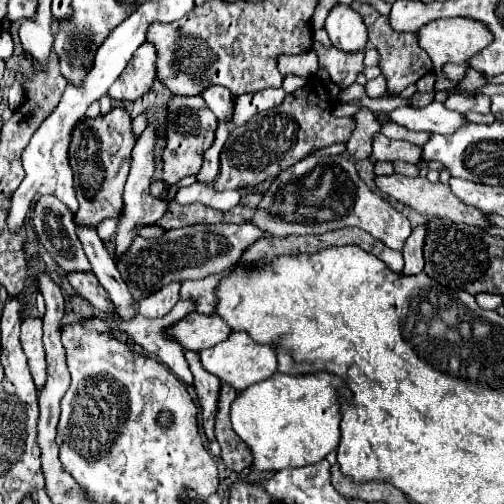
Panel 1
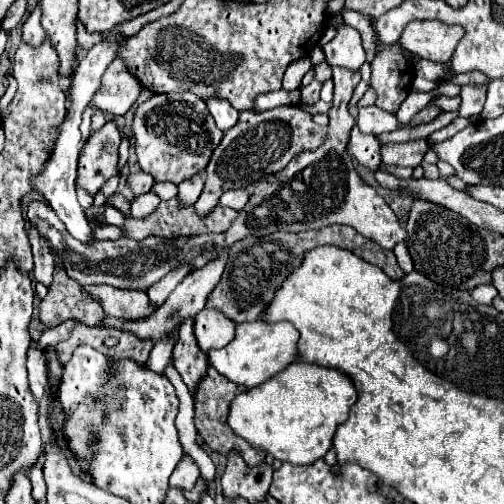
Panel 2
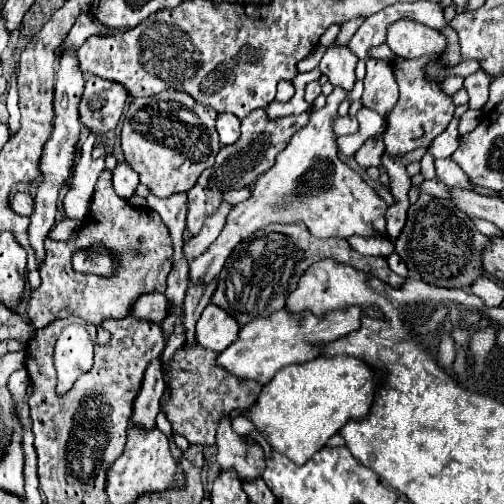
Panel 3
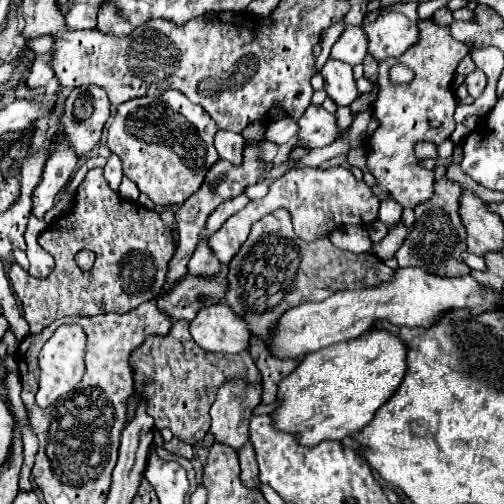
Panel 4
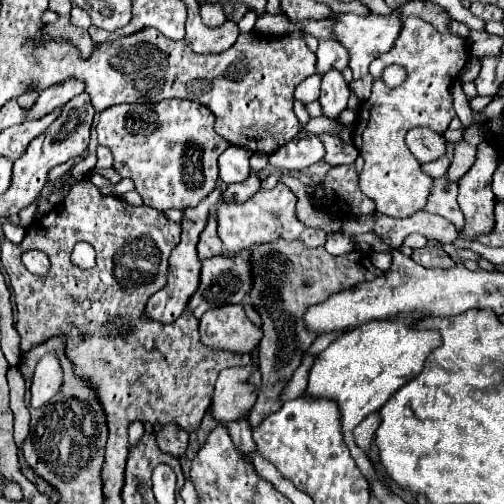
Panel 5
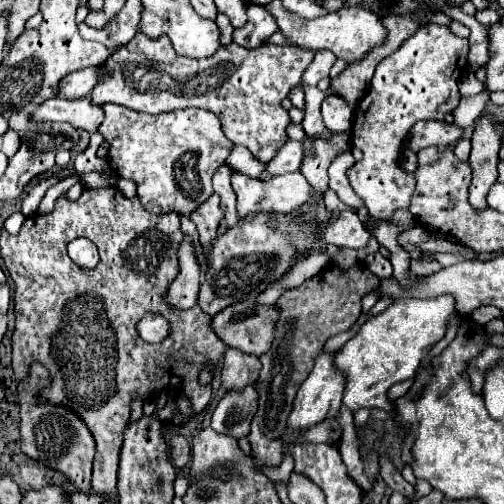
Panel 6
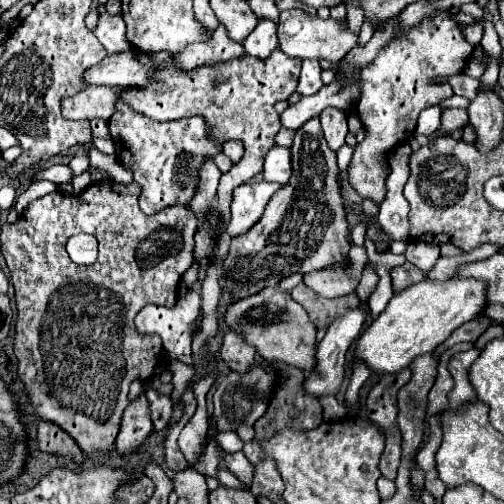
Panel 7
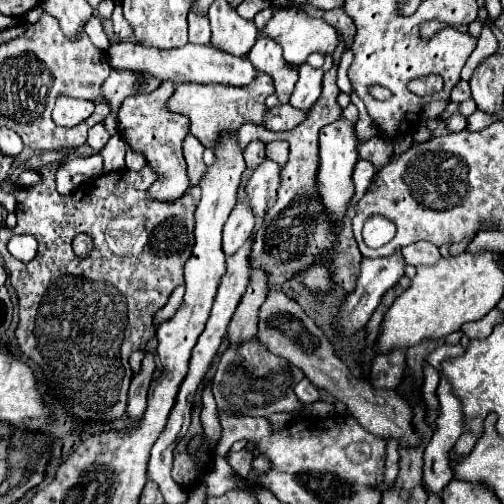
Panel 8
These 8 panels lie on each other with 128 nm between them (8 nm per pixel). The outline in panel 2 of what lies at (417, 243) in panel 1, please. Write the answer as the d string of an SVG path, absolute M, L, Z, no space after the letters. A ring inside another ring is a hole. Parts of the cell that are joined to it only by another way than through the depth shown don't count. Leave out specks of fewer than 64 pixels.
M405 241L396 244L396 246L393 248L393 252L399 266L402 268L405 274L408 274L414 270L414 264L412 264L412 258L410 258L410 254L408 254L408 248L406 248Z

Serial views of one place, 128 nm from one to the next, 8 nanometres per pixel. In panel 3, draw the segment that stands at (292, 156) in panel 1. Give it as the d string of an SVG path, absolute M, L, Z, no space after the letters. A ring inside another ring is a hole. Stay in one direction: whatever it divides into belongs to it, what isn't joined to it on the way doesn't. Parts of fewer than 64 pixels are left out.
M256 108L242 120L242 136L236 144L222 146L222 150L216 154L216 162L212 168L206 168L206 172L198 178L196 186L188 192L188 226L186 230L196 236L200 232L204 220L212 216L220 204L222 204L222 192L234 190L234 188L246 188L252 182L256 182L258 176L262 176L266 170L270 170L276 162L276 156L288 146L292 136L302 130L308 124L308 114L300 116L284 116L284 118L268 118L264 108Z

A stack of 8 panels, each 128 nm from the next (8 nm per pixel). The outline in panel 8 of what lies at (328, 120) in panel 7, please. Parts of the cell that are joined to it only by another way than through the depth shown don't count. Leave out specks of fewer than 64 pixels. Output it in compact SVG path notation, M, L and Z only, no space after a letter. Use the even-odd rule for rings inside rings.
M352 103L348 104L340 116L340 120L324 126L320 130L320 172L318 172L318 180L320 180L320 198L322 204L328 212L328 216L334 222L340 222L342 216L346 214L348 206L350 206L350 198L354 196L354 184L352 184L352 170L354 164L358 160L358 152L356 152L356 132L354 132L354 124L358 121L358 110Z

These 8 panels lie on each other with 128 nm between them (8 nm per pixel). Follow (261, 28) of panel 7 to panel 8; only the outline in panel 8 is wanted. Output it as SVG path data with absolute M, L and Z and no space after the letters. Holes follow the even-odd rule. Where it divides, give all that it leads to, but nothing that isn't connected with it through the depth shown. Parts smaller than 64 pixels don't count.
M258 34L256 44L252 46L248 60L254 64L256 70L268 72L274 78L276 84L276 96L282 104L290 102L294 84L296 84L296 72L298 68L292 68L292 64L288 64L282 58L282 48L278 42L274 42L268 36Z

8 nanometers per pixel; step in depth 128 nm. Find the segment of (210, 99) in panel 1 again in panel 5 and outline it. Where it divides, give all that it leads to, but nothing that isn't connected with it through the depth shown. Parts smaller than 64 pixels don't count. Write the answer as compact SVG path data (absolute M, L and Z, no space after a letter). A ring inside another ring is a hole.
M230 144L218 158L220 164L220 180L224 184L242 182L248 176L248 160L252 152L238 144Z

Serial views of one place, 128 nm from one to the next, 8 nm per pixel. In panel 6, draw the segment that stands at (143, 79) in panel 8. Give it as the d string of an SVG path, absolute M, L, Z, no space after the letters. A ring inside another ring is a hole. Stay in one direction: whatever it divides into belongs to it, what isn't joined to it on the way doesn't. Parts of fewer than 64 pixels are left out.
M56 96L38 104L32 120L60 120L60 122L70 122L78 130L88 130L90 134L96 132L100 120L102 120L102 108L92 106L90 98L80 98L68 100L63 96ZM88 104L88 108L86 108Z

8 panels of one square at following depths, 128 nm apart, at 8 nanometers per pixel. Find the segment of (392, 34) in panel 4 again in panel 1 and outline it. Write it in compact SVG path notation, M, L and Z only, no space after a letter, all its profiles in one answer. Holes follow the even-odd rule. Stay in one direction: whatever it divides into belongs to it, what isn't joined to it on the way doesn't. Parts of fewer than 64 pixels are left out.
M444 18L444 20L434 20L432 24L426 24L418 32L420 46L430 54L432 62L436 68L442 68L444 64L468 64L476 54L480 54L484 48L492 44L492 32L480 24L478 20L472 18Z

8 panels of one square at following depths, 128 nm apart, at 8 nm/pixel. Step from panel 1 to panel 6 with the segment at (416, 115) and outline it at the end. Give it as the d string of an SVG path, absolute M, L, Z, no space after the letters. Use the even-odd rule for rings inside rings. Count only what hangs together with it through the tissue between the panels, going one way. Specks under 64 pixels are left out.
M288 140L288 144L284 144L284 148L280 148L278 156L268 162L266 170L270 170L272 176L296 172L296 170L300 170L300 164L304 162L304 154L306 154L306 150L304 150L302 142Z

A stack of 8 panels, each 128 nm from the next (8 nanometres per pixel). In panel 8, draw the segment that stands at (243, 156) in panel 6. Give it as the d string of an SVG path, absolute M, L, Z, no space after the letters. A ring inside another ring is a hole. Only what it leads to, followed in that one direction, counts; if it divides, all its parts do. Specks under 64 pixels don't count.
M332 66L330 72L324 74L322 82L322 96L310 110L304 124L296 126L292 132L274 132L265 129L261 125L248 122L237 132L238 144L244 150L252 141L262 140L268 143L274 140L286 140L290 144L290 158L286 162L286 170L282 170L282 186L278 190L278 200L274 206L266 210L264 222L256 228L252 236L252 250L250 250L250 266L252 270L262 268L268 278L268 288L288 282L300 272L308 270L320 256L326 256L330 262L330 278L336 286L340 286L344 292L354 292L358 274L360 274L360 260L362 254L358 250L358 244L352 236L352 224L350 218L344 216L340 224L334 224L328 220L328 214L324 212L324 206L320 204L318 196L318 166L320 166L320 148L318 148L318 132L322 126L334 122L340 118L342 110L336 104L336 96L340 94L336 86L336 66Z

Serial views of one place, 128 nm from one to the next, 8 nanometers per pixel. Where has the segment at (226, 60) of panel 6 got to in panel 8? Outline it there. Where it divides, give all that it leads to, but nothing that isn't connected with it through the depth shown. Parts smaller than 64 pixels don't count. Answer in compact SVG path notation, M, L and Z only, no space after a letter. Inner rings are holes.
M256 72L252 84L248 86L228 86L228 84L178 84L174 94L166 100L166 108L170 112L188 116L192 122L192 134L202 142L204 148L214 150L218 138L224 132L236 132L240 126L254 122L262 124L266 114L266 98L274 94L274 82L272 76L266 76L264 72ZM252 140L252 142L246 146L246 150L244 150L244 160L246 160L246 166L248 166L250 170L258 168L258 166L262 164L262 160L266 158L264 148L266 148L266 144L264 144L262 140Z

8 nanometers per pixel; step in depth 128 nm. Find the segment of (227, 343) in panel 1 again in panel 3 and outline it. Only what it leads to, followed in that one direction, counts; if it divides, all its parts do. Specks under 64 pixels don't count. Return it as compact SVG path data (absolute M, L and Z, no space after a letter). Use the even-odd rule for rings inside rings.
M352 306L348 312L332 312L322 318L304 312L300 316L292 316L284 310L274 312L268 318L256 318L240 328L240 336L232 342L224 352L218 354L218 364L228 370L232 376L256 380L260 384L268 384L272 376L290 364L314 360L320 354L320 344L340 338L360 326L362 310Z

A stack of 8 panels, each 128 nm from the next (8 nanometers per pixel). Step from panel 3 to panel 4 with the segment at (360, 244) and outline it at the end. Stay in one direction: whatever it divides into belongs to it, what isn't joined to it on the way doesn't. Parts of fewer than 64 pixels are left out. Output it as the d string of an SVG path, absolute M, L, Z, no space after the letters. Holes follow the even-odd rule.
M342 226L336 228L330 234L330 240L342 248L342 250L350 250L350 252L370 252L374 242L368 236L366 226Z

